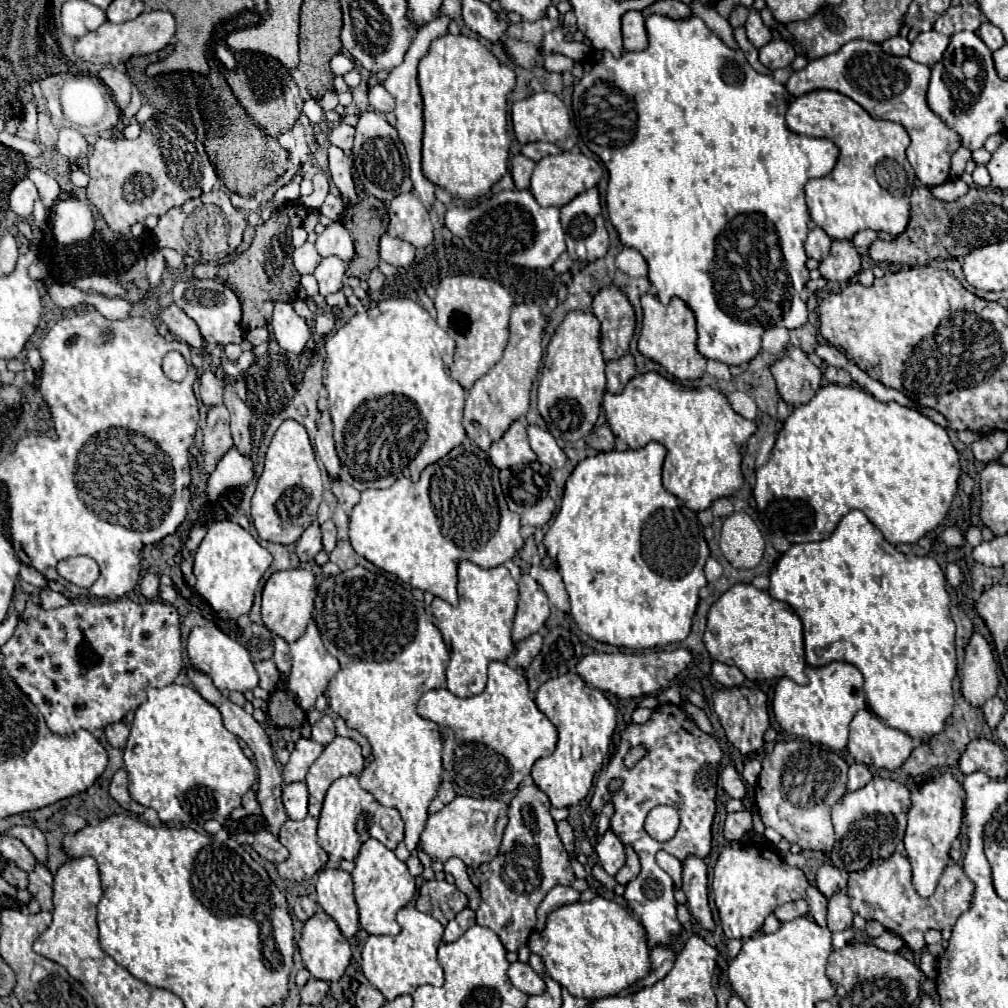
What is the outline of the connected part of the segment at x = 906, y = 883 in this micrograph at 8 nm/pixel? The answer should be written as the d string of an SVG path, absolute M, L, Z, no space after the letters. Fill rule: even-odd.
M894 852L888 860L868 870L852 872L848 878L848 898L854 914L864 920L880 922L886 930L898 934L912 952L924 950L926 930L952 930L958 916L970 908L974 884L968 880L958 864L946 866L942 878L938 880L936 892L930 898L920 898L912 888L912 870L906 856Z

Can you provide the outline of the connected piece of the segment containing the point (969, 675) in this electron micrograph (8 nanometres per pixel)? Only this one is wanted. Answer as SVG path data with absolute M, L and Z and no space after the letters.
M974 632L962 668L962 694L972 706L982 706L984 700L996 696L996 690L998 674L992 648L980 632Z

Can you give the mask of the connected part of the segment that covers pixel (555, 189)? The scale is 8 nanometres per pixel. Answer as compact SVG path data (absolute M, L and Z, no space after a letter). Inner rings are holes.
M562 152L558 156L546 156L536 164L536 168L532 172L530 192L532 192L532 196L536 196L536 202L540 206L560 208L560 206L568 204L572 198L576 198L580 192L594 188L598 184L600 176L602 176L602 166L594 158L588 158L580 152Z

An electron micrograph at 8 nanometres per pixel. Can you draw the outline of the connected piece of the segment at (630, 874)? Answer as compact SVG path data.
M630 846L626 848L626 856L628 856L628 860L626 860L624 868L616 874L616 882L622 884L622 886L626 886L626 884L628 884L632 878L636 878L638 872L640 872L640 860L638 860L638 854L636 854Z

